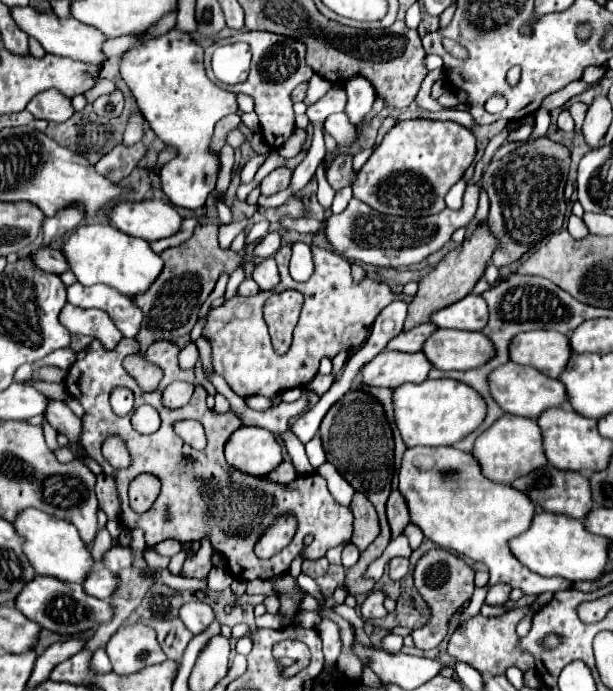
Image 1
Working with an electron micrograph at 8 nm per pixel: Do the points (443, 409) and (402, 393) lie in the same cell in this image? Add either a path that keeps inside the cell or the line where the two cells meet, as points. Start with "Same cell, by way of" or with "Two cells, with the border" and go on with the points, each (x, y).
Same cell, by way of (423, 405)

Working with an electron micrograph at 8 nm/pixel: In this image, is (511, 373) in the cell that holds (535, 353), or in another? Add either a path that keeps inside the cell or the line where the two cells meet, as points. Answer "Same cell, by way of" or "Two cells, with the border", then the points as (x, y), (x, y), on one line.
Two cells, with the border (510, 361), (536, 368), (536, 370), (552, 378), (559, 377)

